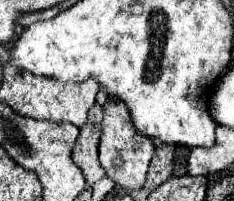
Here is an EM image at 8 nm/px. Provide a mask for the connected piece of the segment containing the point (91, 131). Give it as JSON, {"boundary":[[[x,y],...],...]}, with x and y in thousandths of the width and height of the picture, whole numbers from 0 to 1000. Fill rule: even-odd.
{"boundary":[[[406,512],[380,552],[372,612],[346,632],[346,662],[329,682],[329,711],[312,731],[312,801],[346,831],[363,891],[380,920],[449,881],[449,841],[423,811],[423,672],[432,672],[432,592],[440,592],[440,532]]]}

